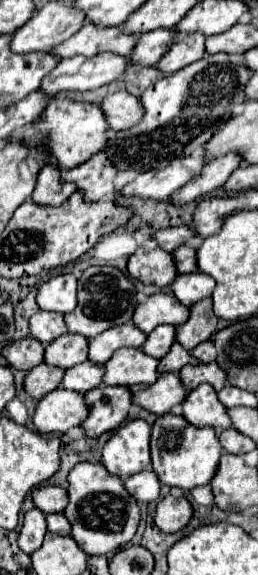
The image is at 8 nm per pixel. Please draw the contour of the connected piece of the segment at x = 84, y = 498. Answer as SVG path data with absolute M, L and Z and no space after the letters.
M80 462L68 474L68 496L70 502L64 510L64 516L72 524L70 536L76 544L88 554L108 554L112 550L120 550L126 546L136 534L136 526L140 520L140 508L136 500L124 490L122 480L106 472L100 462Z

